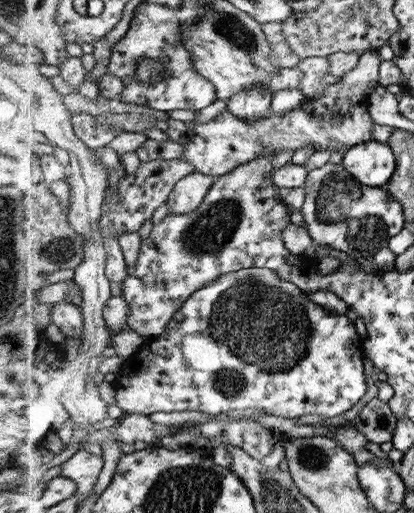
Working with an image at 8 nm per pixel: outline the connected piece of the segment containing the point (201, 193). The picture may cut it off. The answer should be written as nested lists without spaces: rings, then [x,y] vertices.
[[[195,172],[182,179],[171,194],[168,205],[171,213],[187,215],[197,211],[216,184],[214,175]]]

